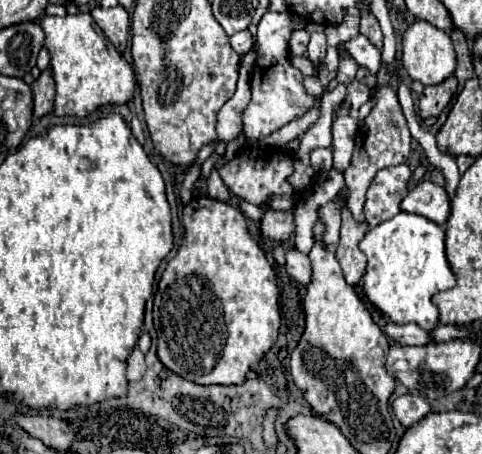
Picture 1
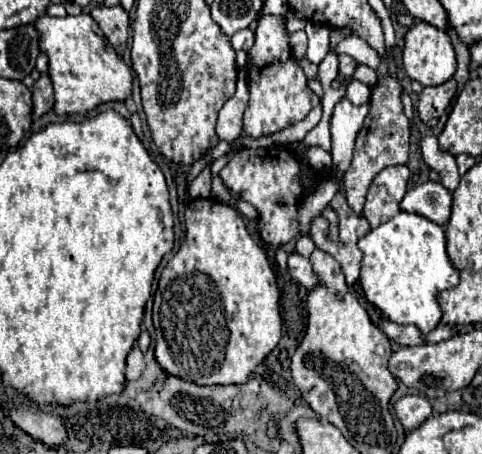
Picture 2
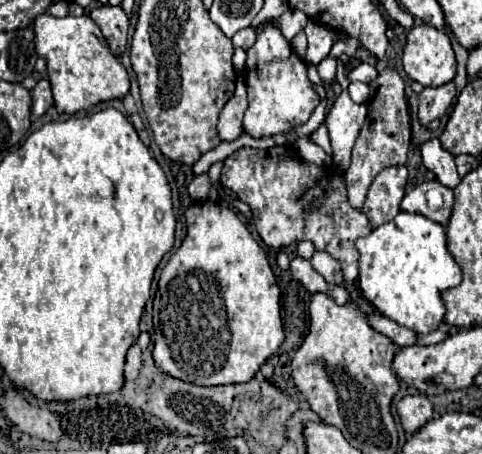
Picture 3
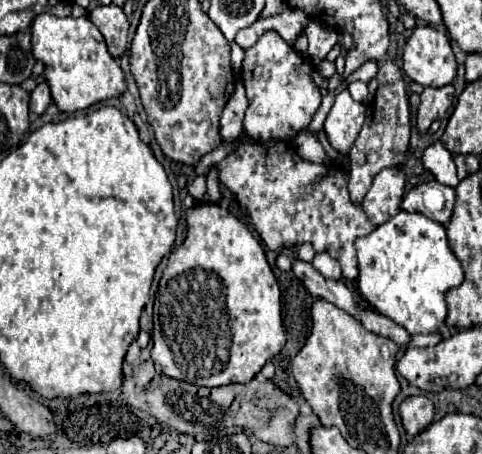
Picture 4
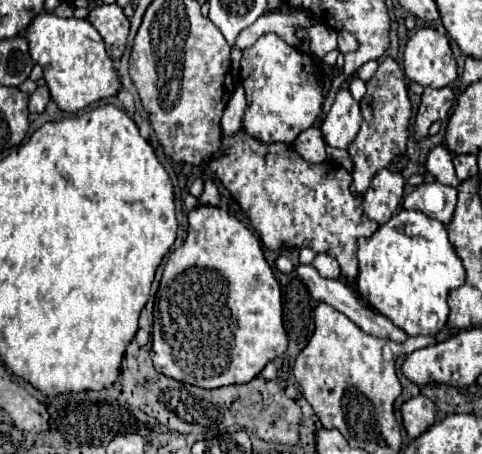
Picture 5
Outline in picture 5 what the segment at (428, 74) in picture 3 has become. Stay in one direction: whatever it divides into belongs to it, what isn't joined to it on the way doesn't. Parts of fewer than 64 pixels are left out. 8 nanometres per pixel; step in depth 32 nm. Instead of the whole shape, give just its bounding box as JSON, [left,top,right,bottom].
[404,28,458,86]

